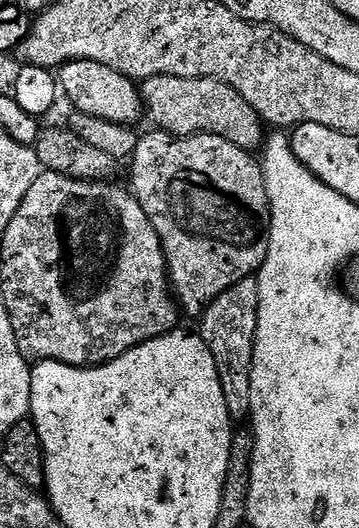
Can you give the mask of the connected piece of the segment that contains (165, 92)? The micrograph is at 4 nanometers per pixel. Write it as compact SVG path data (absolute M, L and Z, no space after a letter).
M153 76L139 84L141 103L147 116L153 119L152 127L171 136L198 136L207 133L234 142L241 149L256 151L262 147L265 126L257 111L235 89L221 80L205 78L179 78L178 76Z

